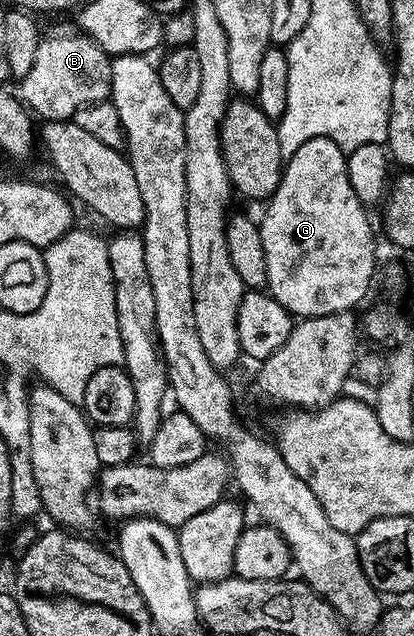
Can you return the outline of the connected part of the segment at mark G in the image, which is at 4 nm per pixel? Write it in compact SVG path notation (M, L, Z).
M331 138L304 140L304 144L295 147L293 156L285 159L280 184L260 217L258 231L268 264L268 293L298 320L353 311L353 306L360 305L369 292L374 278L374 230L366 215L367 207L353 191L347 155Z

